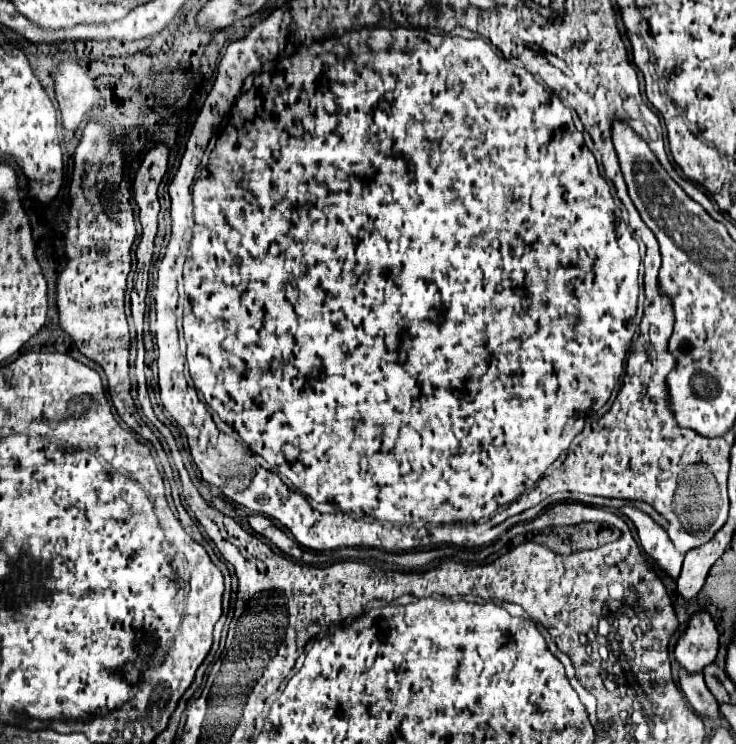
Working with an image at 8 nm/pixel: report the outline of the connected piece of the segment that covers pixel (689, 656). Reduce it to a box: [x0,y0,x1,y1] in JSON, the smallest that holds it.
[674,609,718,671]

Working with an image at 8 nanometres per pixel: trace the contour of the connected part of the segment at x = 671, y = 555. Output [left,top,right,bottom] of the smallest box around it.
[620,505,684,579]

